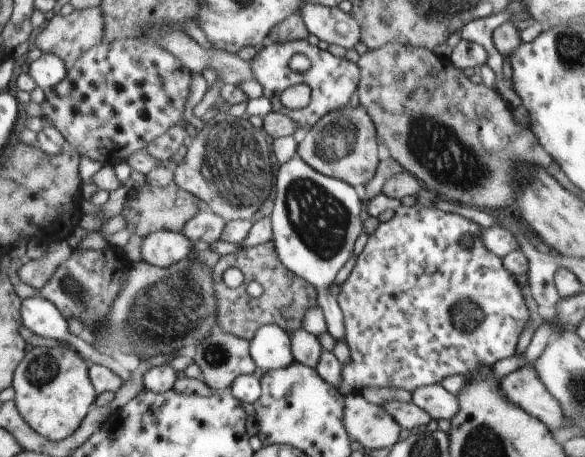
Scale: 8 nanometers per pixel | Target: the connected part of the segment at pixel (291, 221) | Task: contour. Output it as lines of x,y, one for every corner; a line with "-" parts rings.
296,154
288,163
281,164
277,177
277,193
273,211
270,215
274,230
274,243
281,262
299,278
305,279
316,288
318,305
323,312
327,333
333,340
344,338
342,331
342,316
336,299
330,293
330,284
339,274
343,263
352,255
353,243
362,230
359,218
362,203
357,198
352,186
336,178
323,176
312,169

